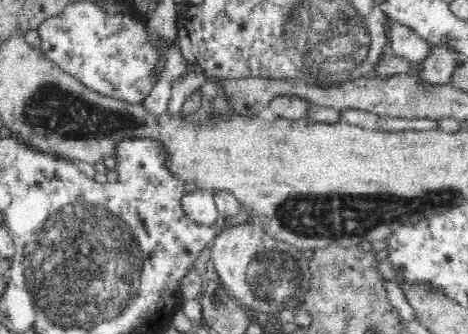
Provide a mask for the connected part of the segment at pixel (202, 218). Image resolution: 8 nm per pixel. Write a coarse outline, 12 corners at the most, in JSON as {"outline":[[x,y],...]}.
{"outline":[[183,193],[180,208],[190,220],[212,224],[219,215],[213,193]]}

